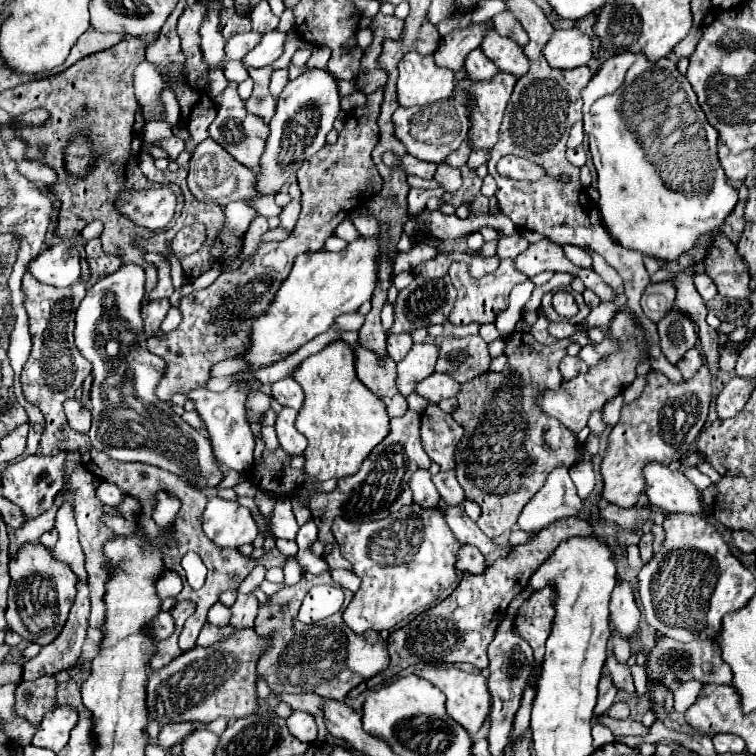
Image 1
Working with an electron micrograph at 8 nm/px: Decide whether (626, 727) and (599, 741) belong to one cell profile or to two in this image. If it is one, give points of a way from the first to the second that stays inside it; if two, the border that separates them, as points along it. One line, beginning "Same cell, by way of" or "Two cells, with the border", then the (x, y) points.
Two cells, with the border (594, 721), (596, 723), (601, 723), (602, 725), (608, 727), (608, 729), (610, 729), (612, 735), (615, 738)

